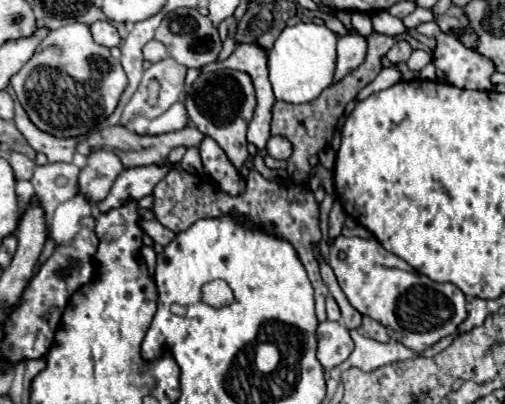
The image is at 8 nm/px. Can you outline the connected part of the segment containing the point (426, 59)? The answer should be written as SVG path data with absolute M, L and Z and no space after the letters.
M414 51L412 55L410 55L410 59L408 59L408 67L412 69L412 71L420 71L424 65L428 65L432 61L432 57L430 55L426 55L426 53L422 53L422 51Z

